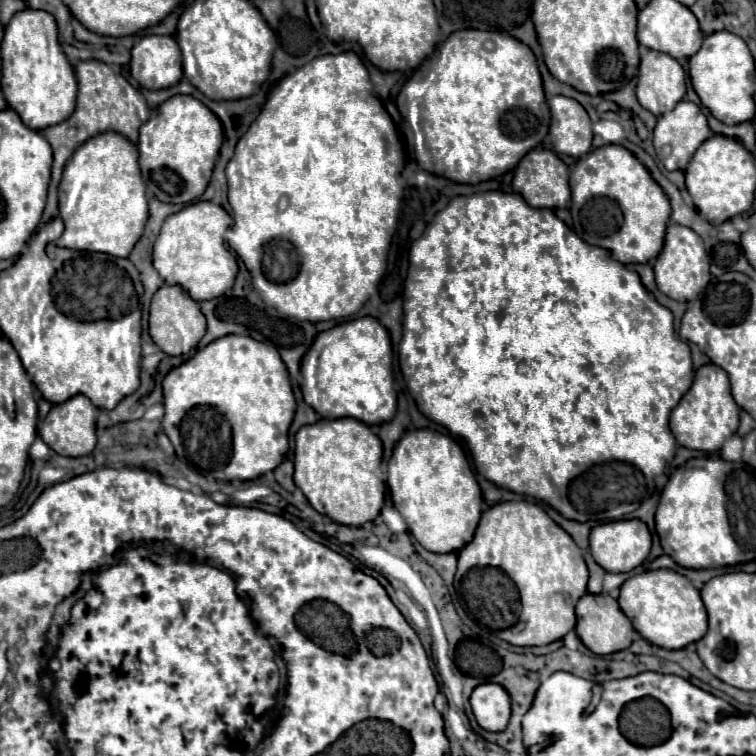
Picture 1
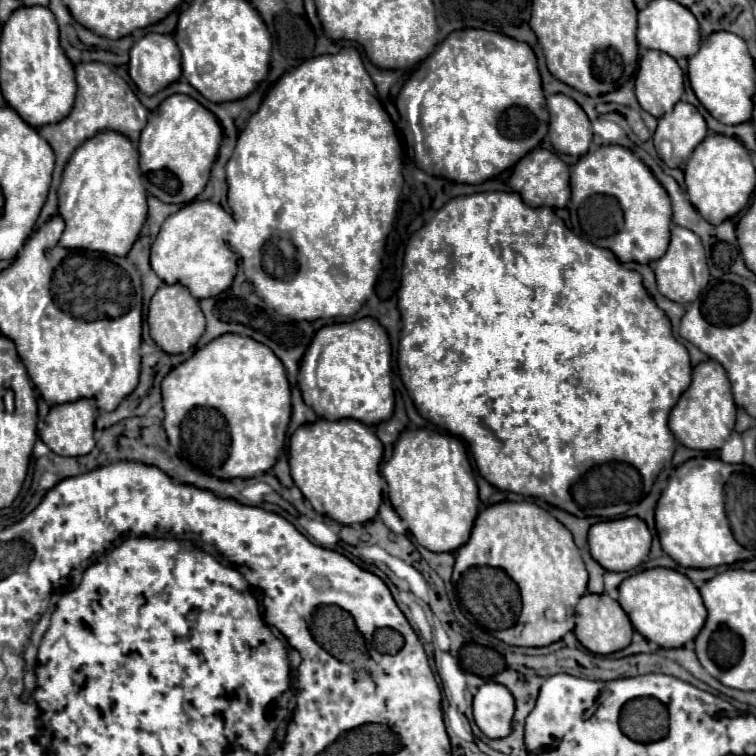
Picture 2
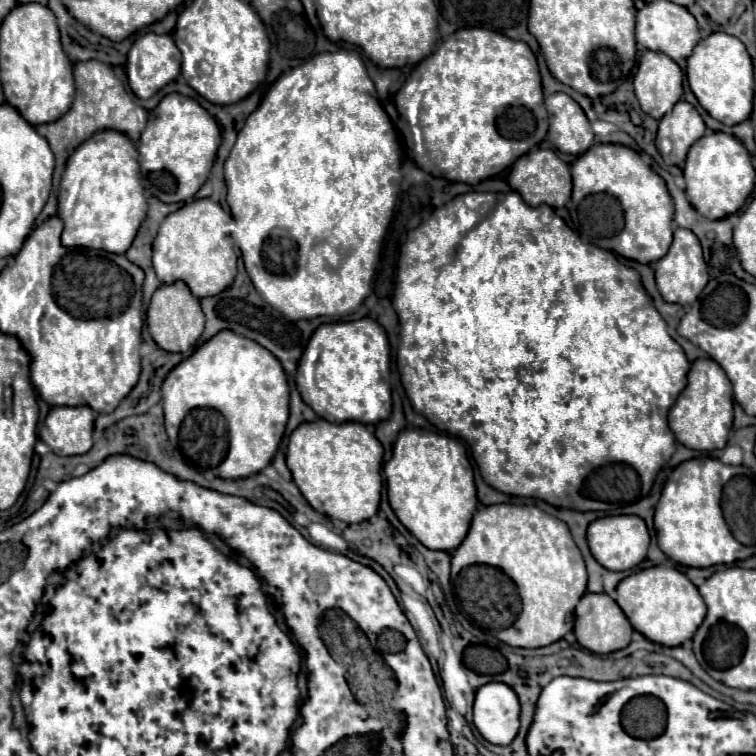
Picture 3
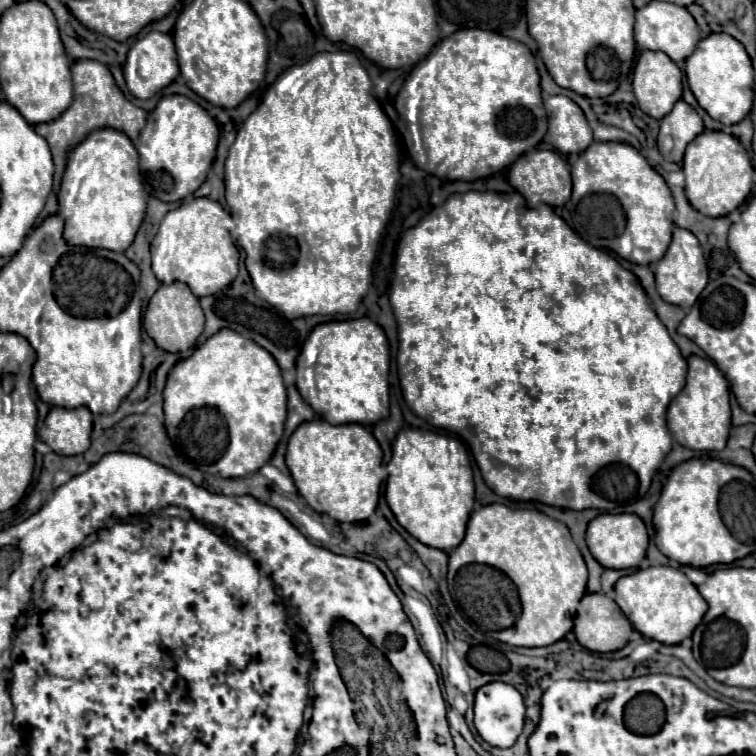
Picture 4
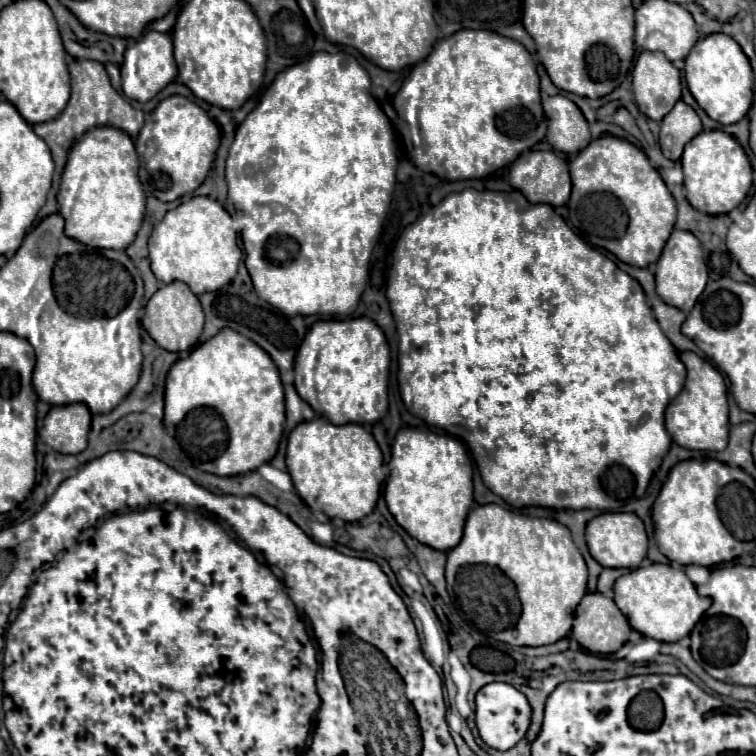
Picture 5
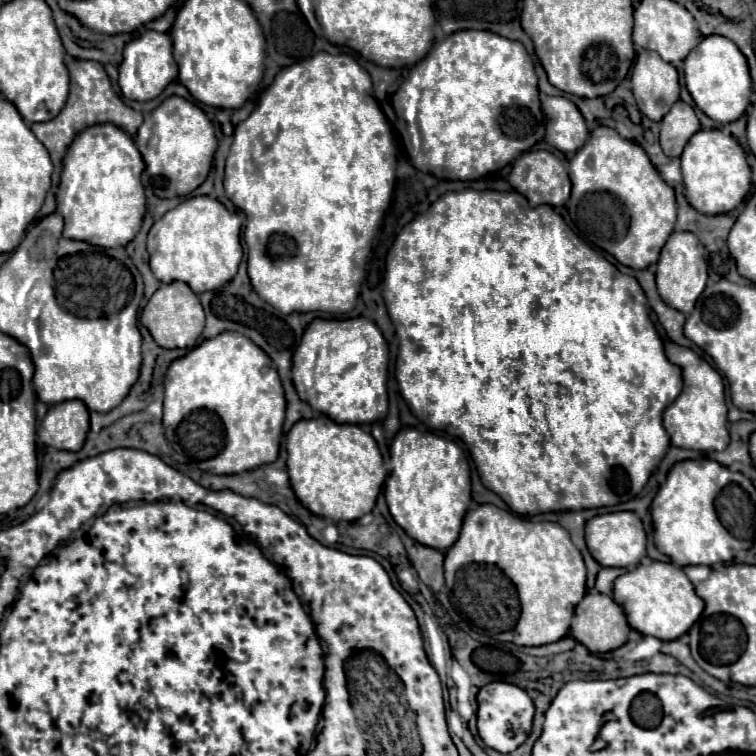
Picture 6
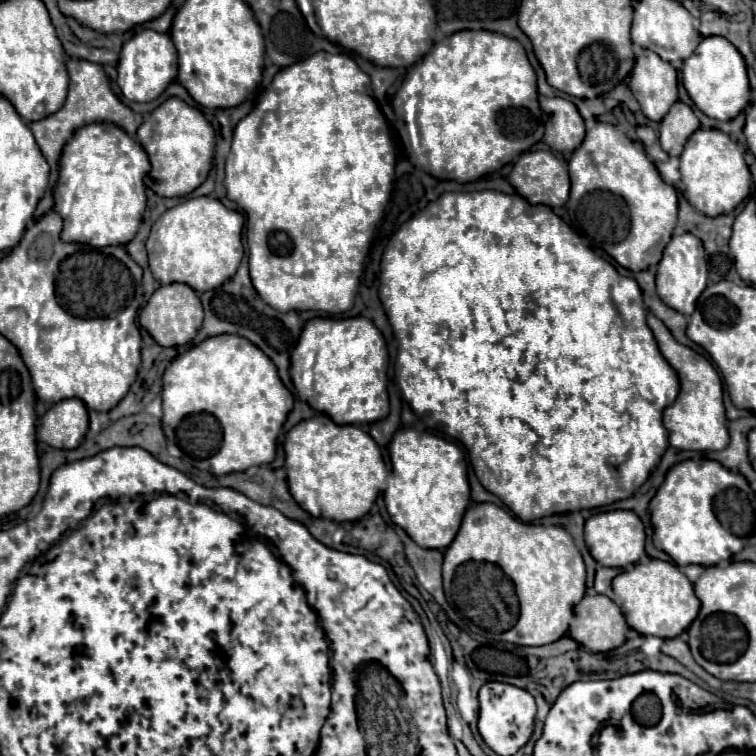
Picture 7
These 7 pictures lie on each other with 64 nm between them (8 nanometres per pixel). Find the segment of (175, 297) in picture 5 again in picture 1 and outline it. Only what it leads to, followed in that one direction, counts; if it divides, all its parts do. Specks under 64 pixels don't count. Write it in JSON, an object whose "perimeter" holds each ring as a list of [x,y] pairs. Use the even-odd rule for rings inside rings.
{"perimeter":[[[164,284],[152,298],[150,304],[150,336],[160,346],[162,352],[168,356],[182,356],[194,350],[200,342],[200,338],[206,332],[206,320],[200,312],[200,304],[188,296],[186,290],[180,286]]]}

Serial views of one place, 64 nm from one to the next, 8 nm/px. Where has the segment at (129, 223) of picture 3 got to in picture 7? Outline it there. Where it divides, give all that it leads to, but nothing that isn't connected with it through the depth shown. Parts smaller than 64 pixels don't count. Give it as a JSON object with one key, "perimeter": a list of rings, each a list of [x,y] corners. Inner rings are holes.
{"perimeter":[[[96,122],[80,128],[64,146],[60,178],[54,188],[54,210],[64,220],[62,240],[96,248],[128,244],[136,236],[146,208],[144,176],[148,172],[146,152],[120,126]]]}

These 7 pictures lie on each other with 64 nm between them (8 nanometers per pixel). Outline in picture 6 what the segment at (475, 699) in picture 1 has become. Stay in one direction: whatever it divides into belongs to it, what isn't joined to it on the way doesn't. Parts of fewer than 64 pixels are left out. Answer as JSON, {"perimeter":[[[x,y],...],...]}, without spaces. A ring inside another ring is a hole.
{"perimeter":[[[490,682],[478,692],[478,734],[486,746],[508,754],[514,752],[528,736],[532,728],[534,704],[530,696],[508,682]]]}

